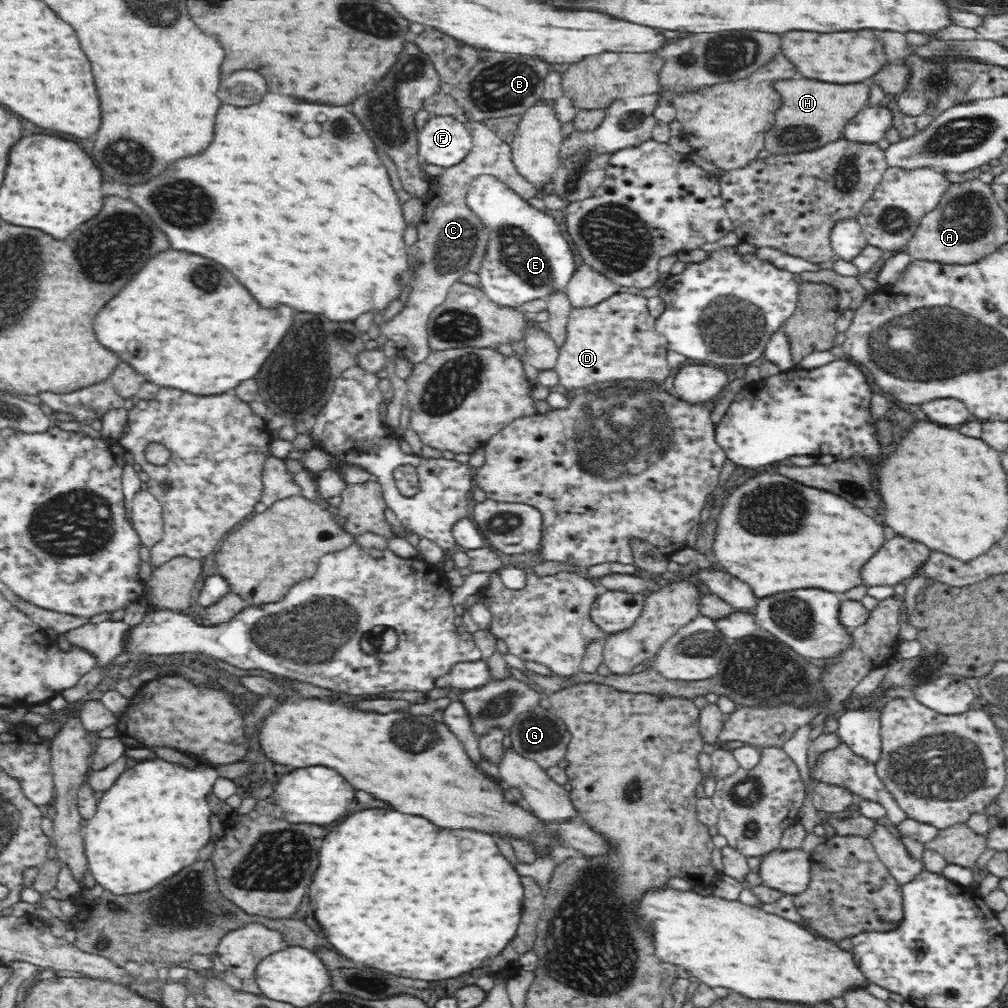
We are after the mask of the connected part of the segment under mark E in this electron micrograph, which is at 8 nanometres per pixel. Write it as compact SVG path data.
M491 175L467 182L467 204L482 223L489 225L489 245L481 271L481 290L491 300L520 307L530 300L545 299L564 292L576 270L574 252L562 235L554 214L541 212Z

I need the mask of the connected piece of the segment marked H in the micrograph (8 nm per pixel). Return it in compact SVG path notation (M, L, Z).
M786 80L776 84L782 94L782 108L776 112L776 124L765 136L766 150L773 154L810 151L834 140L842 139L848 120L866 108L868 86L864 84L822 84L816 80Z

